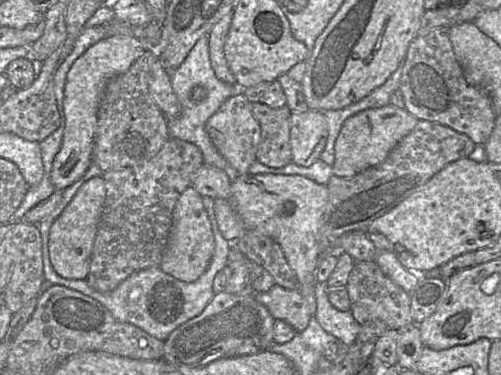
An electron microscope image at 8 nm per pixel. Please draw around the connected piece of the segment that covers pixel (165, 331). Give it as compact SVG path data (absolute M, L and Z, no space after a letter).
M91 162L85 174L63 191L62 199L57 207L37 224L42 239L43 273L46 284L60 285L81 292L105 306L117 321L132 324L159 340L165 340L181 324L198 316L212 300L215 295L212 289L214 277L226 266L232 243L226 240L219 230L215 217L214 200L208 196L202 196L202 201L211 223L215 248L207 269L196 281L191 283L182 282L163 272L160 267L151 267L131 274L113 291L100 293L92 289L86 280L72 280L61 277L54 270L49 257L49 233L51 226L86 182L94 177L103 177L103 175L104 172L95 163Z

